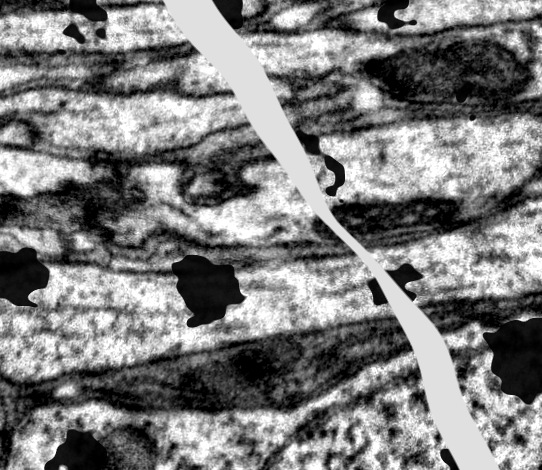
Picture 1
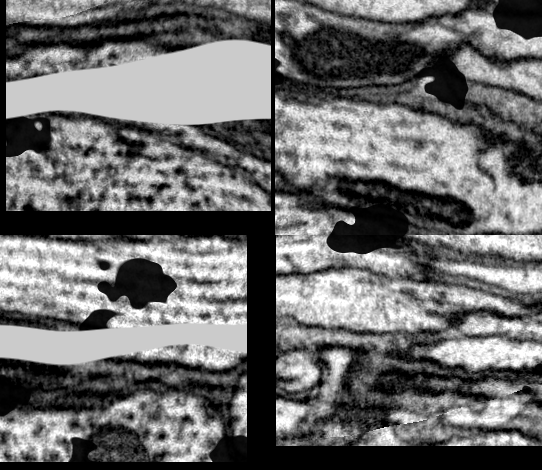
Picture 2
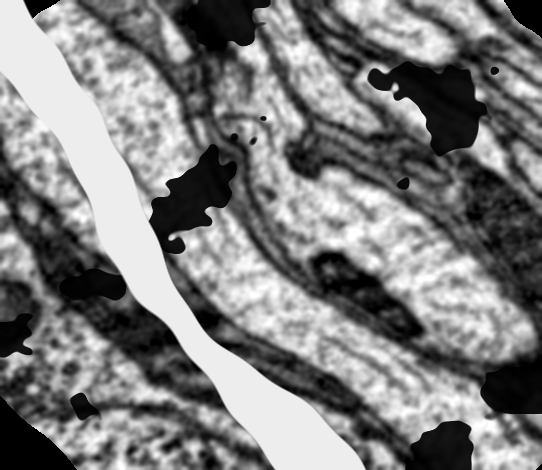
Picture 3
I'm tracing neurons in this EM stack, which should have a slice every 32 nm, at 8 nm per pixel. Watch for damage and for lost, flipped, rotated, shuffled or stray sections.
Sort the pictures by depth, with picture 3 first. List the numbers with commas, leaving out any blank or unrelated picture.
3, 1, 2

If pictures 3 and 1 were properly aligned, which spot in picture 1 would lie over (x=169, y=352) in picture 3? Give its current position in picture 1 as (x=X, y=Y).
(x=279, y=377)

